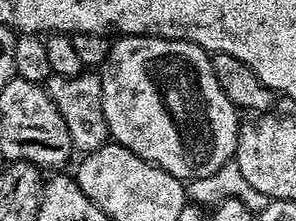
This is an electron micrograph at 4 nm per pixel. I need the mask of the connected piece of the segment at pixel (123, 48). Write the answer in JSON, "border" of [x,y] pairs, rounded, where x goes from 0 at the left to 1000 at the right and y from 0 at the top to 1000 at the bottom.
{"border":[[[416,163],[375,190],[375,231],[331,339],[361,602],[402,656],[608,814],[689,805],[791,719],[814,534],[801,484],[747,416],[733,344],[720,344],[713,244],[666,199],[581,172]]]}

